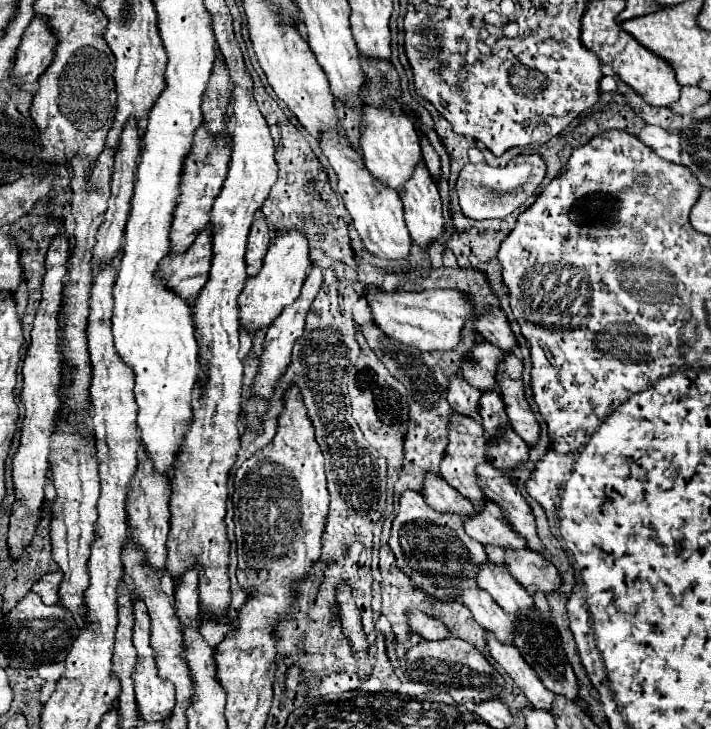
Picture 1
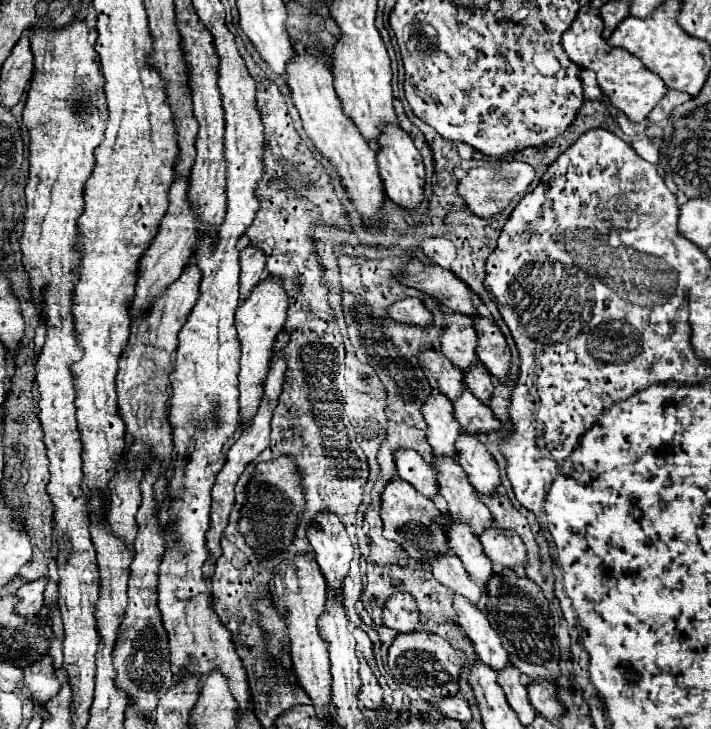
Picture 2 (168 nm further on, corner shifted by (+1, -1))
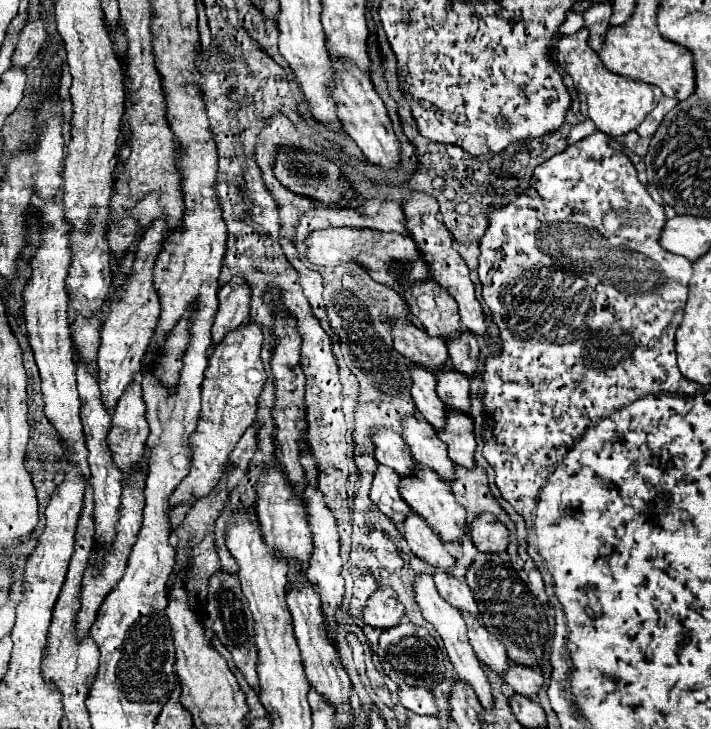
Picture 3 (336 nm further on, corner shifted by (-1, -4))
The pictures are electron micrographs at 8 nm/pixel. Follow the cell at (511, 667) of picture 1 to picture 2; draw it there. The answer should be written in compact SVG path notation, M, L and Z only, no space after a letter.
M454 596L454 608L458 612L460 626L466 632L466 636L474 642L474 650L480 656L480 660L496 672L510 666L510 656L502 646L502 640L496 634L496 630L490 626L486 614L460 596Z

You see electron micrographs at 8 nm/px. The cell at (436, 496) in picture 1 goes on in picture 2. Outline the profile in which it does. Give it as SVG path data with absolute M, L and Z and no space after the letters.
M398 450L394 458L402 480L410 482L420 494L430 500L438 494L438 472L434 470L434 466L424 462L424 458L416 450Z

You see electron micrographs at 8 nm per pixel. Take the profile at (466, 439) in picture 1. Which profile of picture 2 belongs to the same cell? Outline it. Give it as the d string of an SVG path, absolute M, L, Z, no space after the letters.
M434 392L426 406L422 408L426 424L428 424L428 440L434 450L436 458L452 458L458 462L458 452L456 452L456 440L462 434L462 428L458 426L458 420L454 418L454 408L452 402Z

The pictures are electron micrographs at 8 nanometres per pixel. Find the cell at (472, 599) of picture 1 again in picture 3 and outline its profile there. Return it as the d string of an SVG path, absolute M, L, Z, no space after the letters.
M412 511L404 519L400 529L402 529L402 535L406 535L404 539L408 541L412 553L416 553L422 561L426 561L426 563L430 563L434 567L452 569L454 577L464 577L466 567L456 565L456 559L442 545L440 537L428 527L428 523L416 511Z

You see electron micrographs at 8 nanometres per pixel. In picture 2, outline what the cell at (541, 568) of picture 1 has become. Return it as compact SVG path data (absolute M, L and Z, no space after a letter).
M484 530L480 534L480 542L486 550L486 556L490 556L492 564L496 564L498 568L526 568L526 546L512 530Z

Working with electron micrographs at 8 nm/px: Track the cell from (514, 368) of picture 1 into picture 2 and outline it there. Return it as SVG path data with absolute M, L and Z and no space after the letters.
M474 318L474 328L478 330L478 358L488 368L498 382L508 382L508 372L512 366L512 354L506 344L504 334L488 318Z

